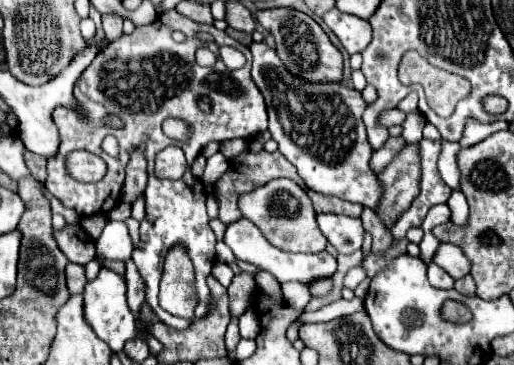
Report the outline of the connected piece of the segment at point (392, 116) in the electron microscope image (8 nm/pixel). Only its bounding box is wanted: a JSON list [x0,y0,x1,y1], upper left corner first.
[381,109,405,125]

